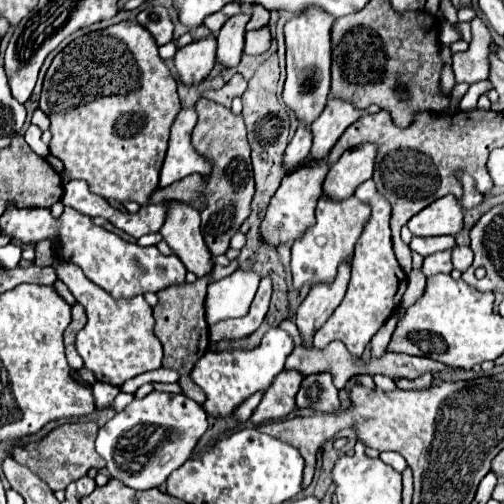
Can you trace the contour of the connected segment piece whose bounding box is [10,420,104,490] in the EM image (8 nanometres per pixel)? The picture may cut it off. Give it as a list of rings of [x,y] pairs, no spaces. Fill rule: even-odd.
[[[94,420],[66,422],[62,426],[56,426],[52,432],[48,432],[44,438],[36,442],[24,442],[20,446],[14,446],[10,450],[10,456],[16,462],[26,464],[36,476],[46,480],[52,490],[64,490],[70,482],[86,476],[90,468],[96,468],[96,470],[104,468],[102,458],[98,458],[94,450],[96,434],[98,434],[98,424]]]

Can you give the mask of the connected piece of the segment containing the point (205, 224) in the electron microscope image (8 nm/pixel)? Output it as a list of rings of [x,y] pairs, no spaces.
[[[200,98],[196,102],[198,112],[198,124],[192,132],[192,144],[194,148],[210,158],[214,162],[212,174],[208,182],[202,182],[198,176],[186,176],[180,182],[174,182],[168,188],[156,190],[151,198],[150,204],[158,204],[165,200],[178,200],[188,202],[202,194],[206,198],[206,208],[202,210],[202,234],[212,250],[212,254],[226,254],[230,248],[230,238],[240,230],[242,222],[250,216],[250,204],[254,196],[254,176],[250,166],[250,146],[246,140],[246,126],[242,116],[232,114],[230,108]]]

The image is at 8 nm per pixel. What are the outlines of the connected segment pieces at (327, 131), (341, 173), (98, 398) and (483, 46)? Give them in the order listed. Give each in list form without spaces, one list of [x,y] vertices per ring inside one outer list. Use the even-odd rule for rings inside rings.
[[[328,98],[324,112],[320,114],[318,120],[312,122],[312,134],[314,134],[314,144],[312,144],[312,158],[326,158],[332,146],[338,142],[342,132],[354,124],[362,116],[362,110],[354,108],[354,104],[338,98]]]
[[[362,144],[352,150],[346,150],[340,160],[330,168],[324,180],[324,194],[332,198],[348,198],[354,194],[354,190],[368,178],[372,178],[374,172],[374,160],[376,160],[376,148],[374,144]]]
[[[97,381],[92,386],[92,394],[95,399],[96,410],[108,406],[120,393],[120,387]],[[95,385],[95,386],[94,386]]]
[[[474,18],[472,26],[472,42],[466,52],[452,56],[452,68],[456,74],[456,82],[480,82],[490,76],[490,60],[488,60],[488,42],[492,42],[490,32],[482,18]]]

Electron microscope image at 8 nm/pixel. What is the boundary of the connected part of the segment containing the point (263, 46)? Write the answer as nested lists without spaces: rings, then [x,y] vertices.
[[[254,30],[246,32],[246,42],[244,42],[244,54],[262,54],[270,48],[270,30]]]

